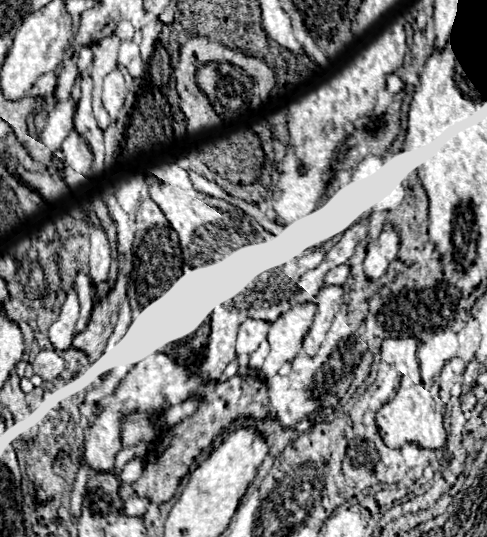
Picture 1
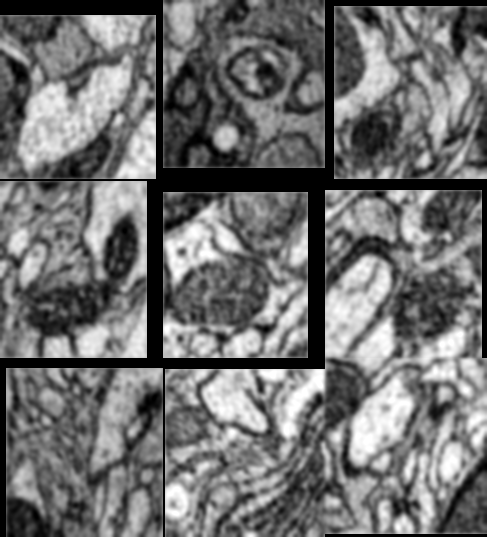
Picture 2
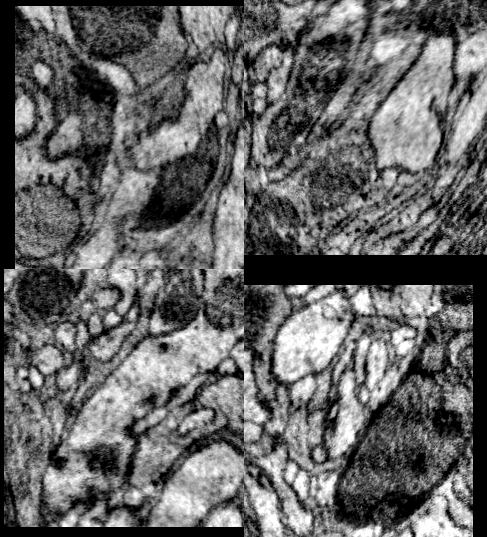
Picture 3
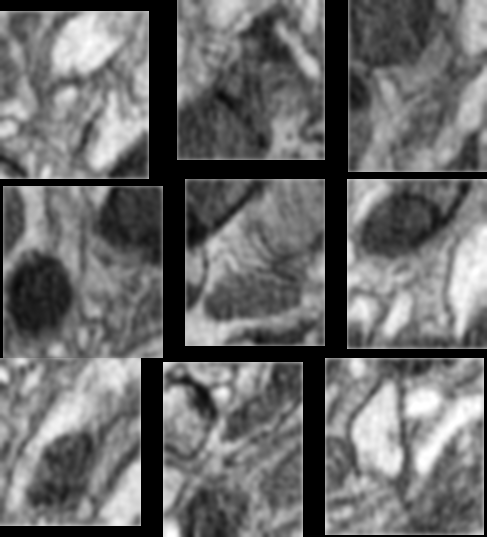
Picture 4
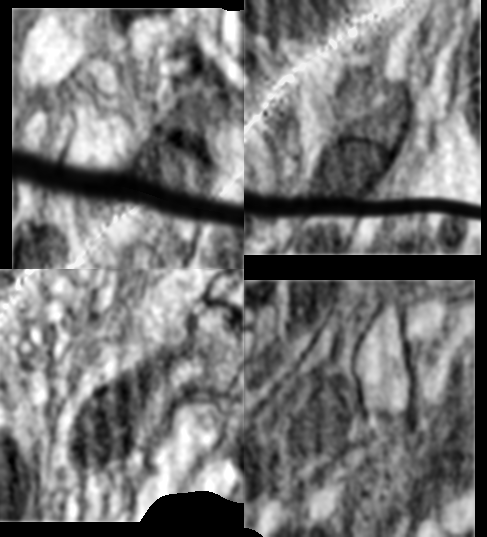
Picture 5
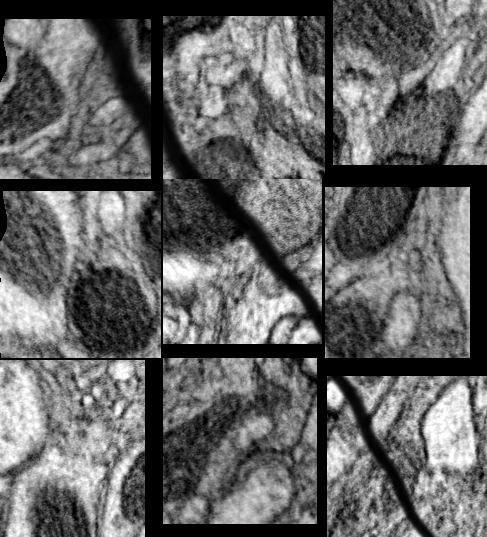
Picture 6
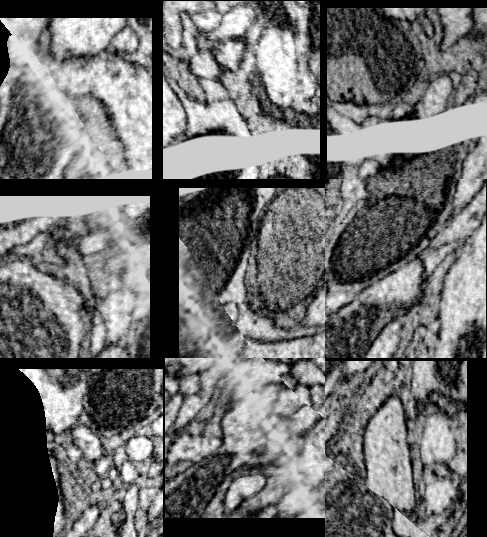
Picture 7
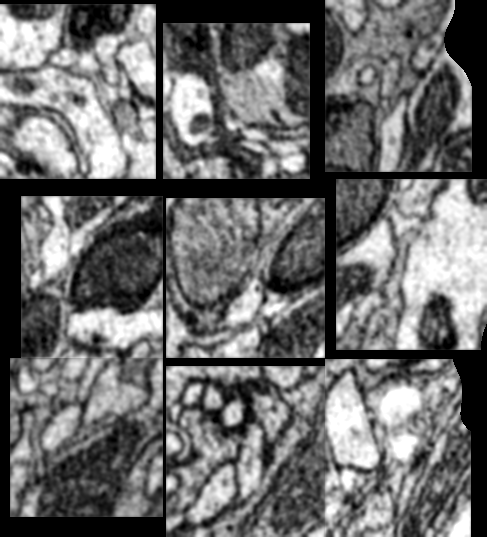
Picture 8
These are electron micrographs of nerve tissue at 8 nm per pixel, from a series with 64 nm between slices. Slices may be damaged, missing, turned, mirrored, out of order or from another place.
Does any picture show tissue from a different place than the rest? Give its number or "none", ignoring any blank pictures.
none

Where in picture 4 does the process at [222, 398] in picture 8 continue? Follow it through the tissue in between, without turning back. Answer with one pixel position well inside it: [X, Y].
[218, 372]

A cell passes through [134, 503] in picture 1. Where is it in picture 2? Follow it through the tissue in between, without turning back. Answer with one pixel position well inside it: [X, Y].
[146, 476]

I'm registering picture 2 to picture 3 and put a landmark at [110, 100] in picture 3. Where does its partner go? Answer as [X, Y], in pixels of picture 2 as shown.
[21, 90]

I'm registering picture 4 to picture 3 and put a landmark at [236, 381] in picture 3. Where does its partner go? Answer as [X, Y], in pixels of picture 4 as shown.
[184, 387]

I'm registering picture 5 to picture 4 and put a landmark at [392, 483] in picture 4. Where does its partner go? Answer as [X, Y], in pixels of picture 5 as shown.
[401, 414]

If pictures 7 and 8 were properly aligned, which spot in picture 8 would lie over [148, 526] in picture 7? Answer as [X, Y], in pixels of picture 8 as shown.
[46, 447]

